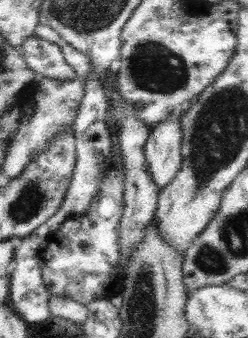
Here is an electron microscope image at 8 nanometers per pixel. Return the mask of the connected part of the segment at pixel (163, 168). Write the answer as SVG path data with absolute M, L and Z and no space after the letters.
M167 119L151 127L144 153L152 181L161 190L180 171L182 129L179 119Z

